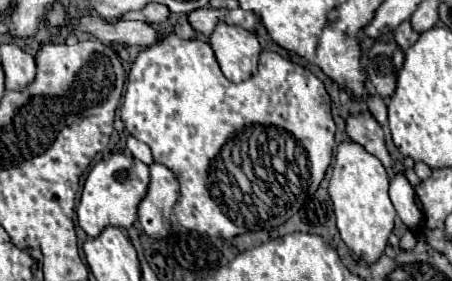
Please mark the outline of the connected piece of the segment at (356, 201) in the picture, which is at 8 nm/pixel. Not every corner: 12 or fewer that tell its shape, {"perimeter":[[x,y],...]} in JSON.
{"perimeter":[[353,141],[329,195],[349,251],[369,265],[395,223],[389,175]]}

